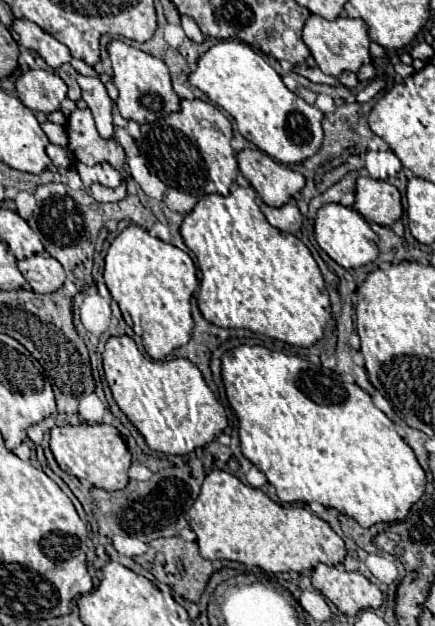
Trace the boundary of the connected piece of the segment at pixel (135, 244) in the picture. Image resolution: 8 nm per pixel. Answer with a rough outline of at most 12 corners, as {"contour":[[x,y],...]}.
{"contour":[[131,224],[103,276],[145,352],[189,342],[197,268]]}

